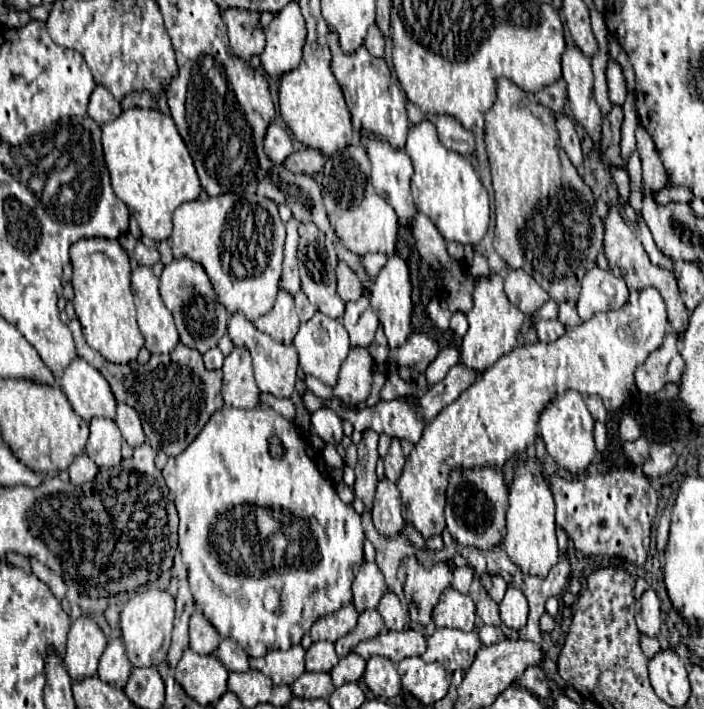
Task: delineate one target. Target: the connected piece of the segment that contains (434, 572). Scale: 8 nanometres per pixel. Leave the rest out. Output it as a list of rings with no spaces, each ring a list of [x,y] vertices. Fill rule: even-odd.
[[[407,556],[399,566],[399,582],[409,602],[411,620],[427,626],[441,592],[453,582],[453,572],[447,562],[435,562],[431,568],[425,568],[415,556]]]

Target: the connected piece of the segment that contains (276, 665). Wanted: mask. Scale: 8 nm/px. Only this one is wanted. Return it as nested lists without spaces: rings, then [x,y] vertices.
[[[293,646],[287,652],[273,650],[267,656],[250,658],[250,669],[257,670],[271,678],[273,684],[291,686],[305,672],[305,650]]]

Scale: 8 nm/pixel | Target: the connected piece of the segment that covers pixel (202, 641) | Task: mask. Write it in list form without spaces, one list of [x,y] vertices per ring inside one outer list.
[[[195,612],[189,624],[189,646],[201,654],[213,654],[217,650],[217,644],[219,632],[213,628],[213,624],[209,624],[209,620],[205,620],[201,612]]]

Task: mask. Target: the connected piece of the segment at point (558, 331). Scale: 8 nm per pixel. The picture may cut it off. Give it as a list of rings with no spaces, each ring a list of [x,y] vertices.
[[[539,320],[535,324],[539,342],[553,342],[565,334],[565,326],[559,320]]]

